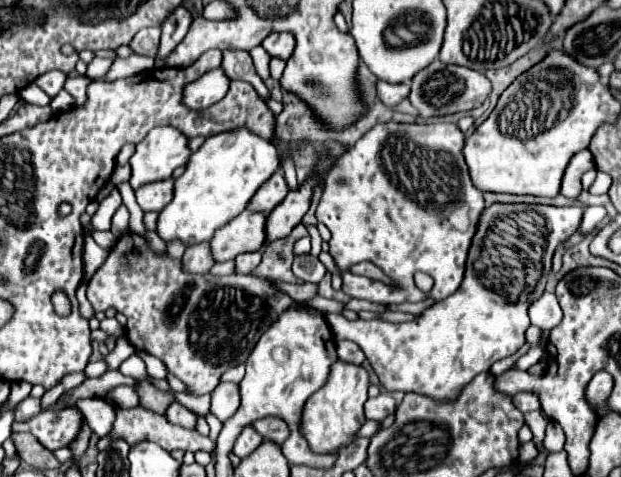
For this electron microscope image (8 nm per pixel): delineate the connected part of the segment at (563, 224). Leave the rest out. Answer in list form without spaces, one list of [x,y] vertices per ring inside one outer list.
[[[494,204],[494,206],[486,208],[484,214],[482,214],[482,218],[480,218],[478,232],[476,232],[476,236],[474,236],[474,240],[472,240],[470,252],[468,252],[466,274],[464,274],[462,286],[460,286],[452,296],[448,296],[446,300],[440,300],[440,302],[436,302],[432,308],[424,310],[422,316],[420,316],[418,320],[414,320],[414,322],[402,322],[402,324],[394,324],[394,322],[378,320],[378,318],[374,318],[374,320],[354,320],[354,322],[350,322],[350,320],[346,320],[342,314],[328,314],[328,316],[326,316],[326,322],[330,324],[334,338],[336,338],[336,340],[354,340],[354,342],[362,348],[366,360],[370,362],[370,366],[374,368],[374,372],[378,374],[382,386],[384,386],[388,392],[396,392],[396,390],[398,390],[398,392],[416,392],[416,394],[428,396],[428,398],[432,398],[432,400],[448,400],[448,402],[454,402],[454,400],[460,396],[460,390],[464,390],[464,386],[466,386],[468,382],[472,382],[472,378],[474,378],[476,374],[488,372],[490,366],[492,366],[496,360],[502,360],[502,358],[506,358],[506,356],[512,356],[512,354],[526,342],[524,332],[526,332],[526,328],[530,326],[528,306],[530,306],[534,300],[538,300],[538,298],[542,296],[542,292],[544,292],[544,286],[546,286],[546,280],[548,280],[548,272],[550,272],[550,266],[552,266],[552,254],[554,254],[556,246],[558,246],[560,242],[564,242],[566,238],[570,238],[570,236],[580,228],[582,214],[584,214],[584,210],[582,210],[582,208],[576,208],[576,206],[564,206],[564,208],[548,206],[548,210],[544,210],[544,208],[538,206],[538,208],[532,208],[532,212],[536,212],[536,214],[540,214],[540,216],[544,218],[544,230],[526,228],[524,216],[528,216],[528,206],[522,206],[522,204]]]

